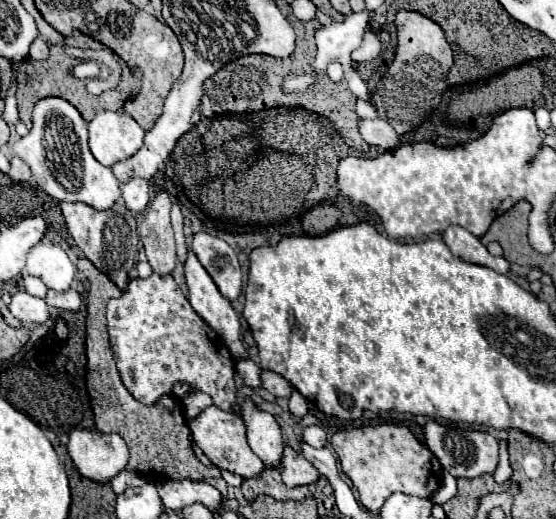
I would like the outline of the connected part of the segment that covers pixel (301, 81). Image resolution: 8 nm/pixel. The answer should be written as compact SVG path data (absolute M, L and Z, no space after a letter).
M309 74L293 76L293 78L289 78L289 80L283 82L283 90L285 90L285 92L291 92L291 90L303 90L303 88L307 88L311 82L313 82L313 76L309 76Z

